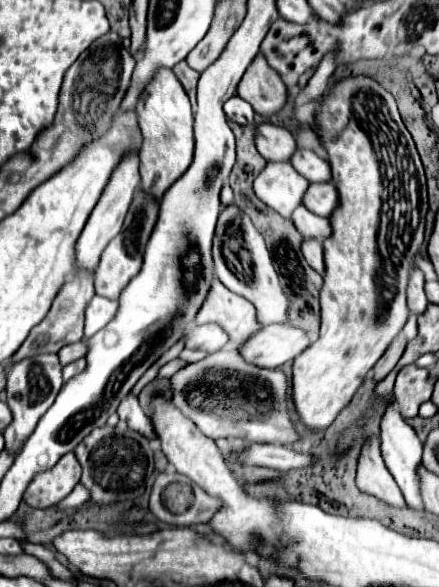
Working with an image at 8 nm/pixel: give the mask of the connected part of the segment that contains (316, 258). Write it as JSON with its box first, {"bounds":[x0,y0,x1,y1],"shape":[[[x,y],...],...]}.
{"bounds":[303,241,325,275],"shape":[[[303,241],[303,257],[307,259],[307,263],[319,273],[323,275],[325,273],[325,261],[323,261],[323,245],[321,243],[309,243],[309,241]]]}

